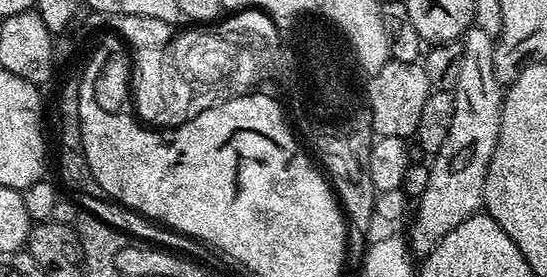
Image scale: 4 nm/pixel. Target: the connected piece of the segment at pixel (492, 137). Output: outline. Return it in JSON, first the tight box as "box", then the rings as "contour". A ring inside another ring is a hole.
{"box":[405,28,505,256],"contour":[[[472,28],[463,35],[463,59],[461,60],[461,76],[457,76],[457,84],[454,88],[455,103],[453,104],[453,128],[449,128],[449,136],[445,136],[445,144],[441,144],[441,148],[430,159],[429,162],[429,185],[425,187],[425,192],[417,200],[416,208],[413,210],[413,217],[410,219],[411,231],[405,234],[406,241],[409,243],[409,250],[412,255],[425,256],[429,252],[433,252],[433,248],[437,248],[437,244],[441,244],[441,240],[445,236],[449,236],[449,232],[453,232],[453,228],[457,228],[457,224],[461,224],[465,220],[469,220],[474,214],[480,213],[483,206],[483,189],[485,188],[485,176],[489,168],[489,160],[493,156],[493,148],[499,139],[499,125],[501,124],[501,112],[503,111],[503,96],[505,93],[504,83],[500,82],[497,72],[495,71],[495,43],[496,39],[487,32],[478,28]]]}

